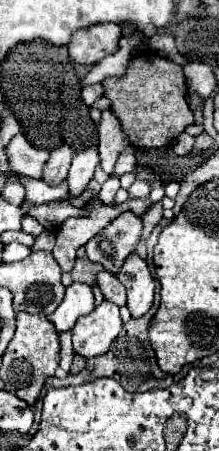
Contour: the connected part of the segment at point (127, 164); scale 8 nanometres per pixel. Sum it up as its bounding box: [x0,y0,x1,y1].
[114,147,136,177]

